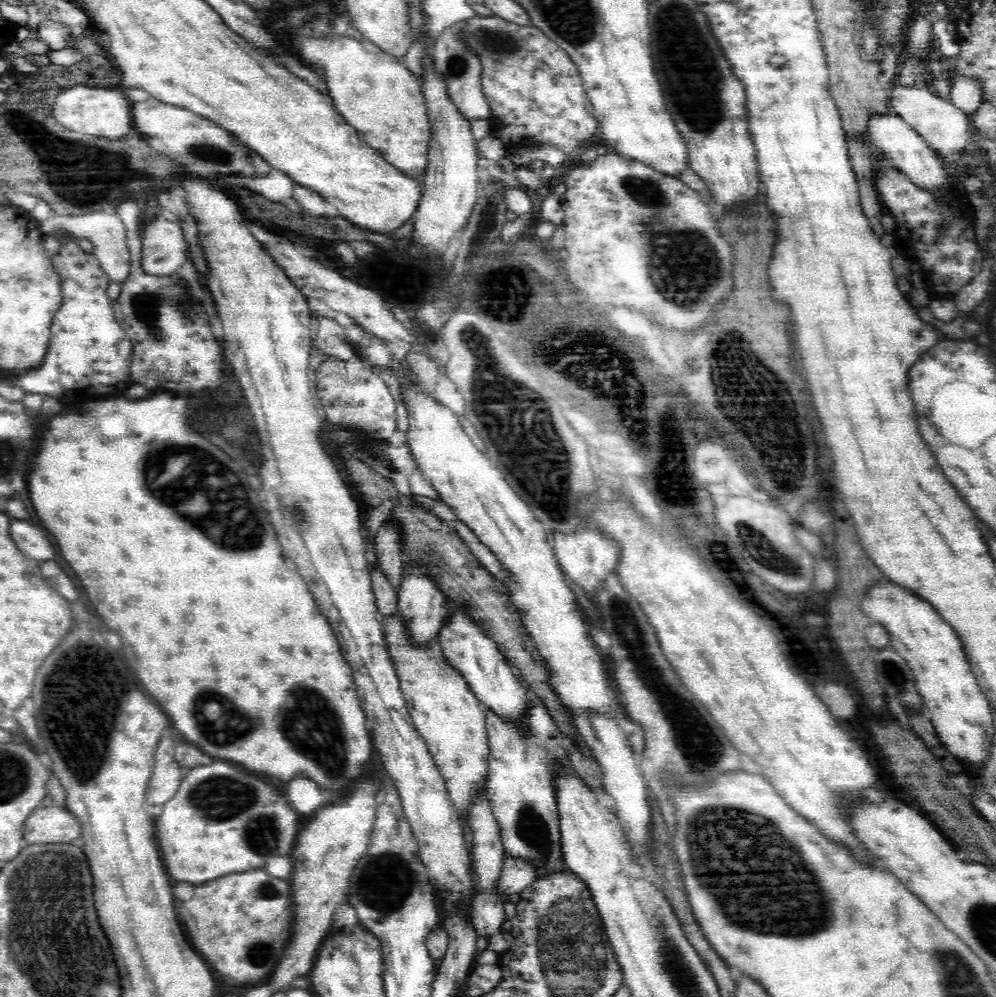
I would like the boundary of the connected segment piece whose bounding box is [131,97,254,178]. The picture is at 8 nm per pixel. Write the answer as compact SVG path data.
M152 97L142 102L132 102L131 115L138 133L146 134L158 149L192 174L204 178L216 178L221 174L254 175L246 161L248 146L206 117Z

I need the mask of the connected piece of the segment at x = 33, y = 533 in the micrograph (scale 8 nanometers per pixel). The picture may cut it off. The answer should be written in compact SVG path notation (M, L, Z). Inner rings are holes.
M12 518L9 523L9 534L16 547L35 562L52 560L56 556L56 550L50 544L44 528Z

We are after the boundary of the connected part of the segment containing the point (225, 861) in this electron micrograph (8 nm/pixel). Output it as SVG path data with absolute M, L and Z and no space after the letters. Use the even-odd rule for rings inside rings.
M213 759L210 764L186 770L176 794L162 806L163 811L154 823L156 832L166 836L156 834L156 838L166 870L178 882L214 881L227 874L263 868L268 856L262 858L260 854L266 854L264 850L268 850L268 846L278 846L278 854L290 854L290 846L294 846L298 836L298 813L290 808L282 789L258 775L240 770L230 761Z

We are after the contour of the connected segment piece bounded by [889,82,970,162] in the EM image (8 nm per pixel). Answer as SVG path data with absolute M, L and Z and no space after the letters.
M894 82L889 93L890 112L902 117L934 149L934 152L941 154L945 161L958 162L960 160L968 144L968 128L970 128L968 113L954 106L950 100L940 98L930 92L930 89L924 85L903 86Z

